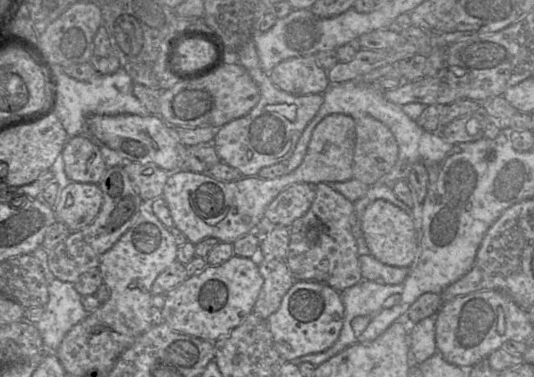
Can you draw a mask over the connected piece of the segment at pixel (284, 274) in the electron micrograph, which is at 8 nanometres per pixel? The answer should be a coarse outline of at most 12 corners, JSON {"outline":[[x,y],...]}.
{"outline":[[259,258],[253,312],[267,320],[297,280],[286,260]]}

